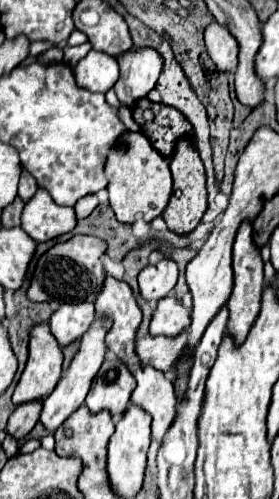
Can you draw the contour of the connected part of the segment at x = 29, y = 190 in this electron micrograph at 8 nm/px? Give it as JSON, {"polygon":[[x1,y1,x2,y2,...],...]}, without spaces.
{"polygon":[[22,171,22,177,20,177,20,187,18,187,18,195,24,199,24,201,28,201,34,193,36,193,36,189,38,189,38,185,36,185,36,179,32,177,32,173,30,171]]}

